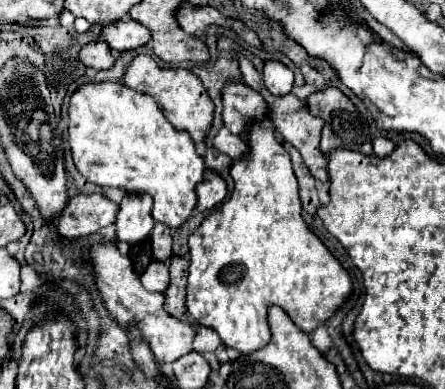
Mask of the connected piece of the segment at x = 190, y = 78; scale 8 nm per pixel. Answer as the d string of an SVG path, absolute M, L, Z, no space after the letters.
M137 55L123 73L123 83L135 91L151 95L167 121L173 123L175 129L185 129L193 137L193 141L203 141L209 125L213 123L213 103L197 75L187 69L163 69L149 55Z

